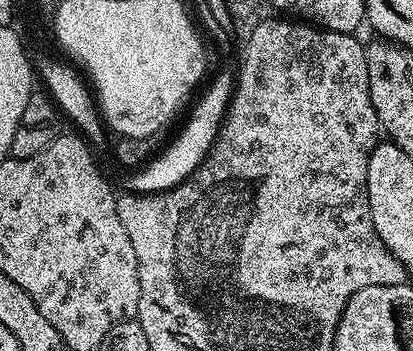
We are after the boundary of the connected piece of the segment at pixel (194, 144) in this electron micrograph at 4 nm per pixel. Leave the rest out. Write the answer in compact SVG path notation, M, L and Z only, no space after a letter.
M225 68L217 71L218 76L195 104L176 140L172 143L169 141L142 169L136 172L138 174L131 178L129 186L131 191L135 193L158 193L162 190L170 190L183 182L206 158L215 136L218 135L236 85L235 71L232 68L231 70Z

